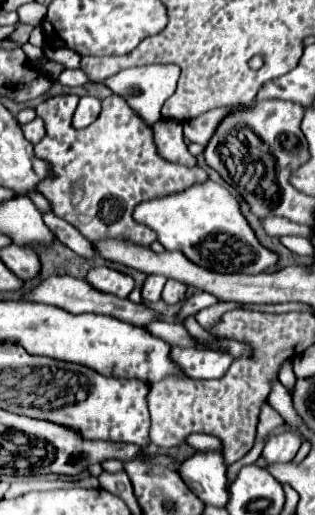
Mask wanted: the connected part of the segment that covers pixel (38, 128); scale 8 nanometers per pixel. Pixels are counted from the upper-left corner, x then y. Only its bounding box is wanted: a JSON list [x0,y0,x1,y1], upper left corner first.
[22,117,46,145]

